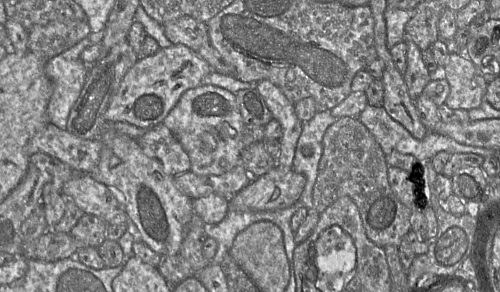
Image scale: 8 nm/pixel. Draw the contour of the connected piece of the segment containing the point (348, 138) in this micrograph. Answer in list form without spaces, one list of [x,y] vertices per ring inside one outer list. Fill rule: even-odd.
[[[341,117],[330,125],[323,136],[323,153],[318,165],[318,175],[312,193],[312,206],[320,214],[342,196],[350,197],[357,205],[366,235],[380,247],[399,247],[402,239],[411,230],[414,208],[404,205],[392,191],[388,181],[385,153],[367,127],[356,117]]]

